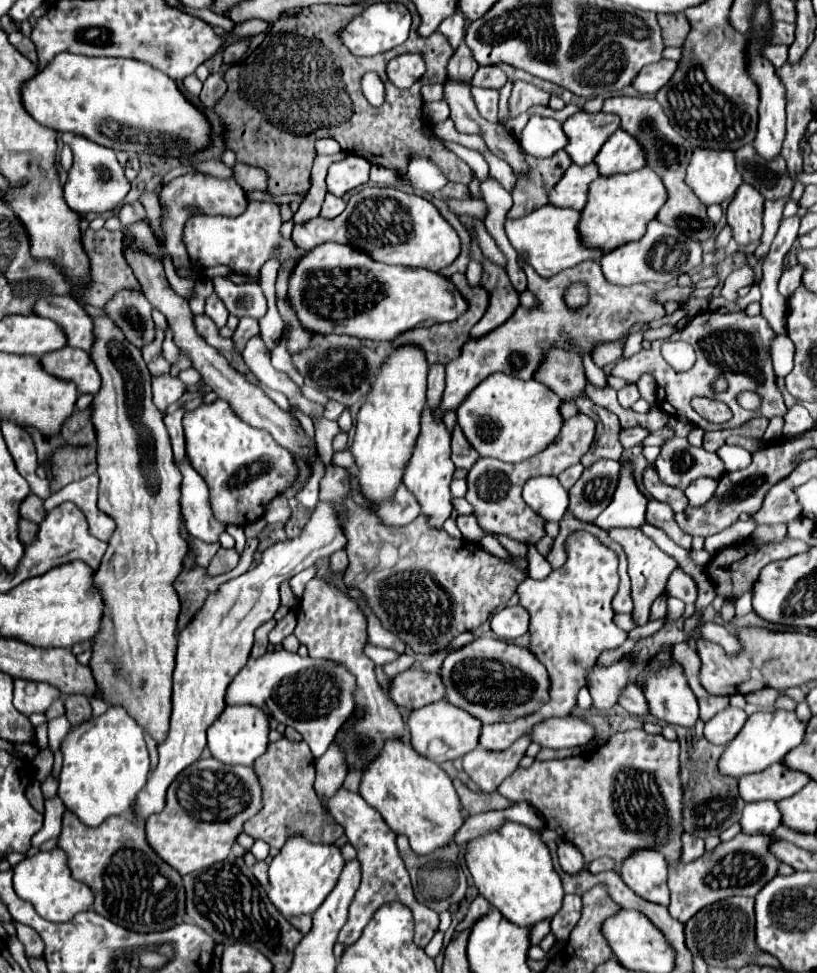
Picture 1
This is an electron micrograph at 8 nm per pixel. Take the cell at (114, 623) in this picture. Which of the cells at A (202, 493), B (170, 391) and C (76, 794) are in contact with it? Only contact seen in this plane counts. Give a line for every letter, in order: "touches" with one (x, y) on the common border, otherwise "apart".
A: touches (179, 490)
B: touches (151, 396)
C: touches (130, 716)

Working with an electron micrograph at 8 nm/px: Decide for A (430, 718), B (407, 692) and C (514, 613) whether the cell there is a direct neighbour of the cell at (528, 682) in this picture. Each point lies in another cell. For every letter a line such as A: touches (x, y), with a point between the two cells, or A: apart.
A: touches (465, 710)
B: touches (444, 684)
C: touches (505, 640)

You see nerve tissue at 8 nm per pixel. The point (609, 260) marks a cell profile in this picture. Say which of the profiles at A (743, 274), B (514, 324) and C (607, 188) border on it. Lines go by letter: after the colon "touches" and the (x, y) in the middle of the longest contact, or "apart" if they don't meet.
A: apart
B: touches (618, 283)
C: touches (631, 240)

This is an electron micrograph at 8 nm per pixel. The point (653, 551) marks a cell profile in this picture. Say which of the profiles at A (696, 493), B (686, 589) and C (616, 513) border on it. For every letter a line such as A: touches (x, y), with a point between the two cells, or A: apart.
A: apart
B: touches (668, 578)
C: touches (624, 526)

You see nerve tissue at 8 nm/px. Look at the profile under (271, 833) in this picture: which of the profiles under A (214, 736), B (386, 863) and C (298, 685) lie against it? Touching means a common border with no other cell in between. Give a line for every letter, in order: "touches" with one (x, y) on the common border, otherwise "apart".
A: touches (261, 754)
B: touches (333, 818)
C: touches (310, 749)

